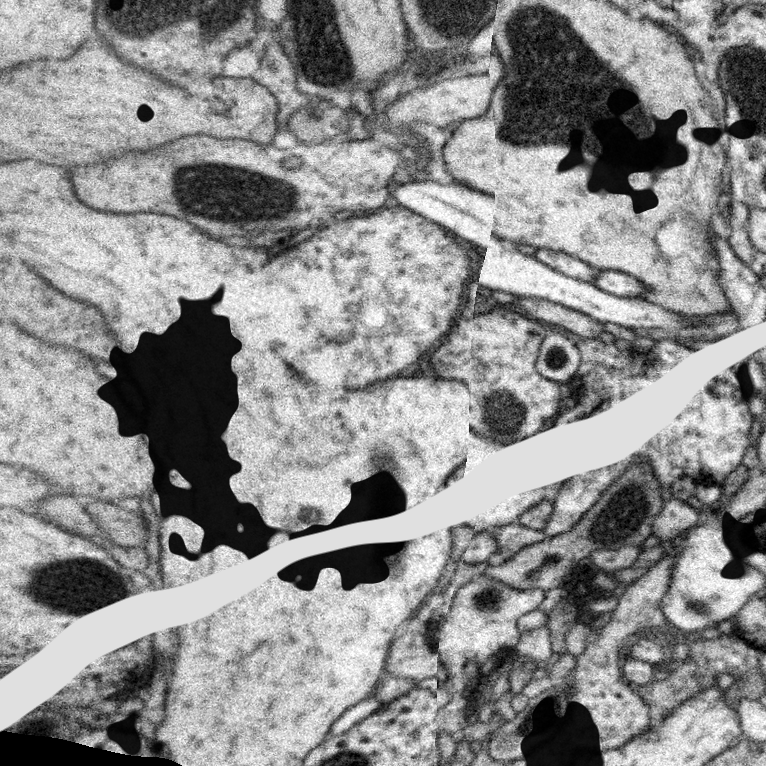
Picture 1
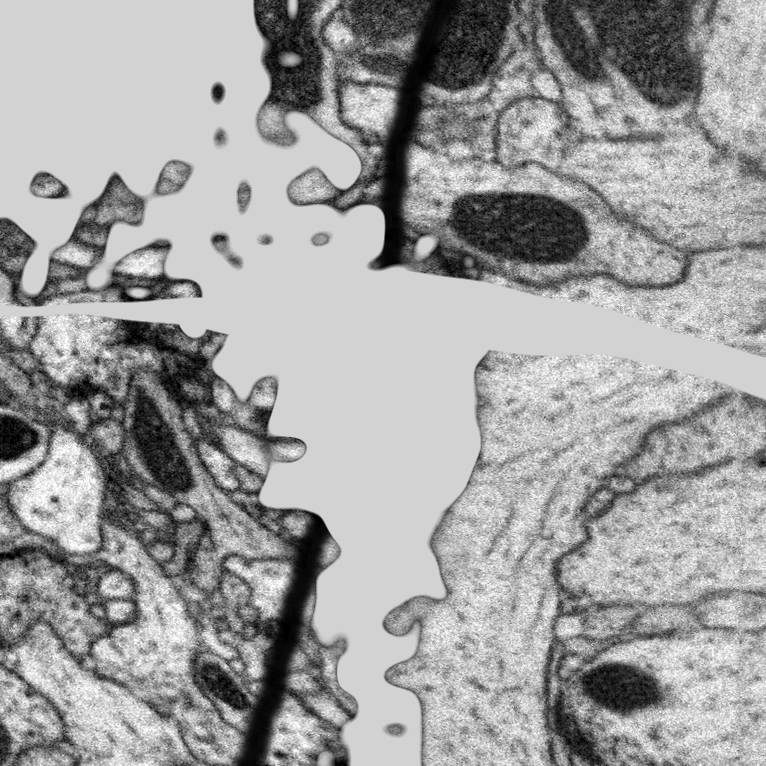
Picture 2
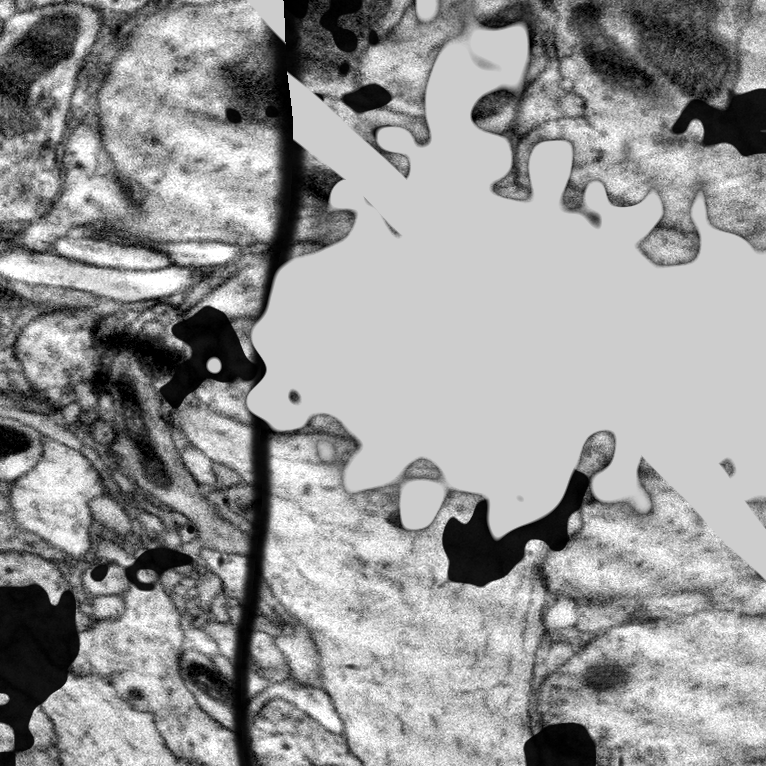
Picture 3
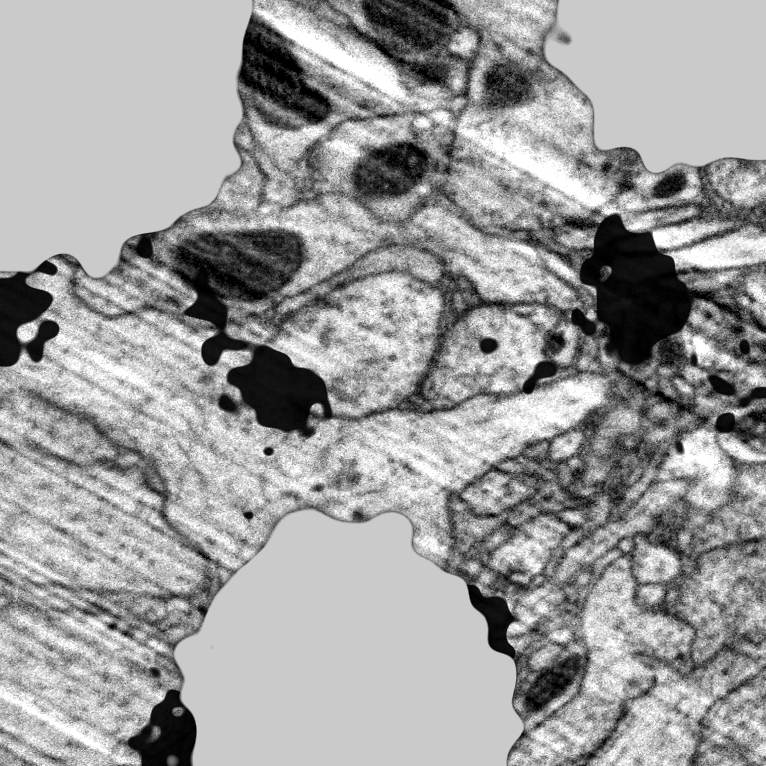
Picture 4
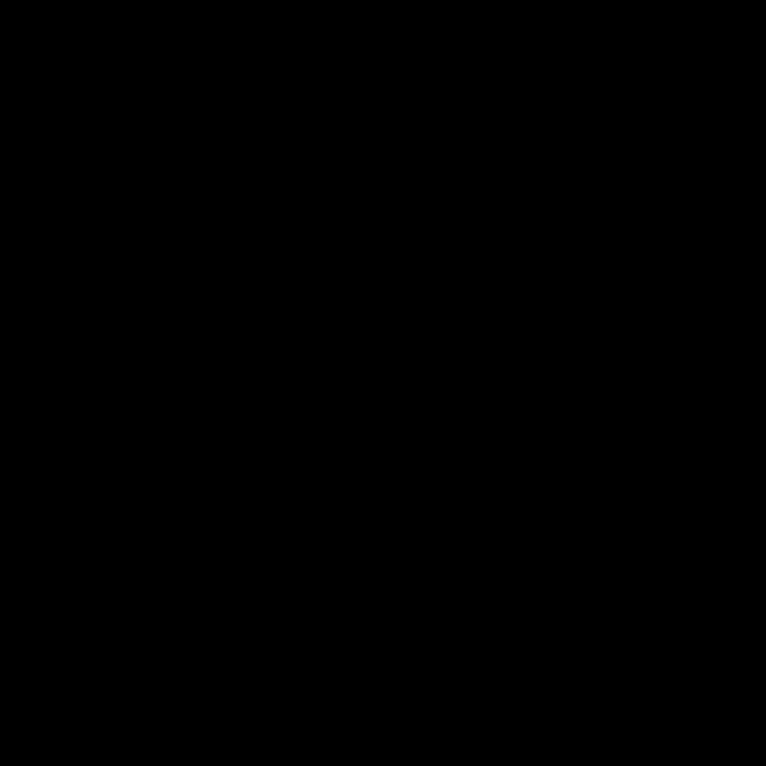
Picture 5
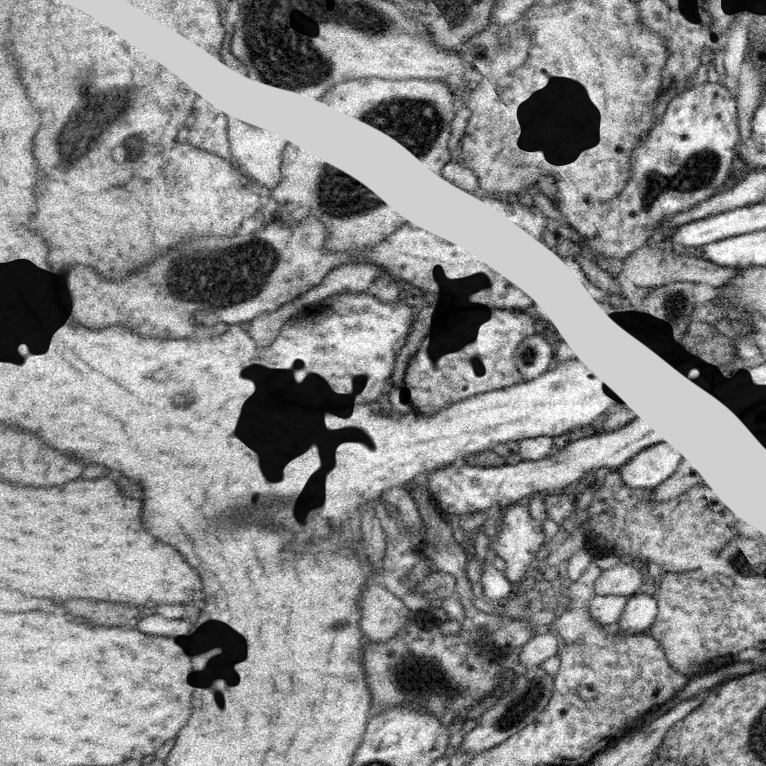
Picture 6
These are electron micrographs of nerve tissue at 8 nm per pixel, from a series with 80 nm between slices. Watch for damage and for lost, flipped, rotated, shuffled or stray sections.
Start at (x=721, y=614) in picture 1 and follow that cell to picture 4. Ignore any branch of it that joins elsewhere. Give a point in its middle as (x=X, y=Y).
(x=695, y=456)

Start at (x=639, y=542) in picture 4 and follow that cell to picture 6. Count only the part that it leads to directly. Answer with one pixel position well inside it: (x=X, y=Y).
(x=622, y=581)

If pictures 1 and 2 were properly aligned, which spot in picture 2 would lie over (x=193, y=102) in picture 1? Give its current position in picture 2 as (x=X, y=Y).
(x=589, y=141)

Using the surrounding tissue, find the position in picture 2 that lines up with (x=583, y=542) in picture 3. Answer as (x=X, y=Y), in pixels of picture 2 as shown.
(x=590, y=556)

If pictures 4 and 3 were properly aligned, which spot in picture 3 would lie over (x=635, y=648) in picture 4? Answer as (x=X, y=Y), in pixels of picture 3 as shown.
(x=133, y=662)

